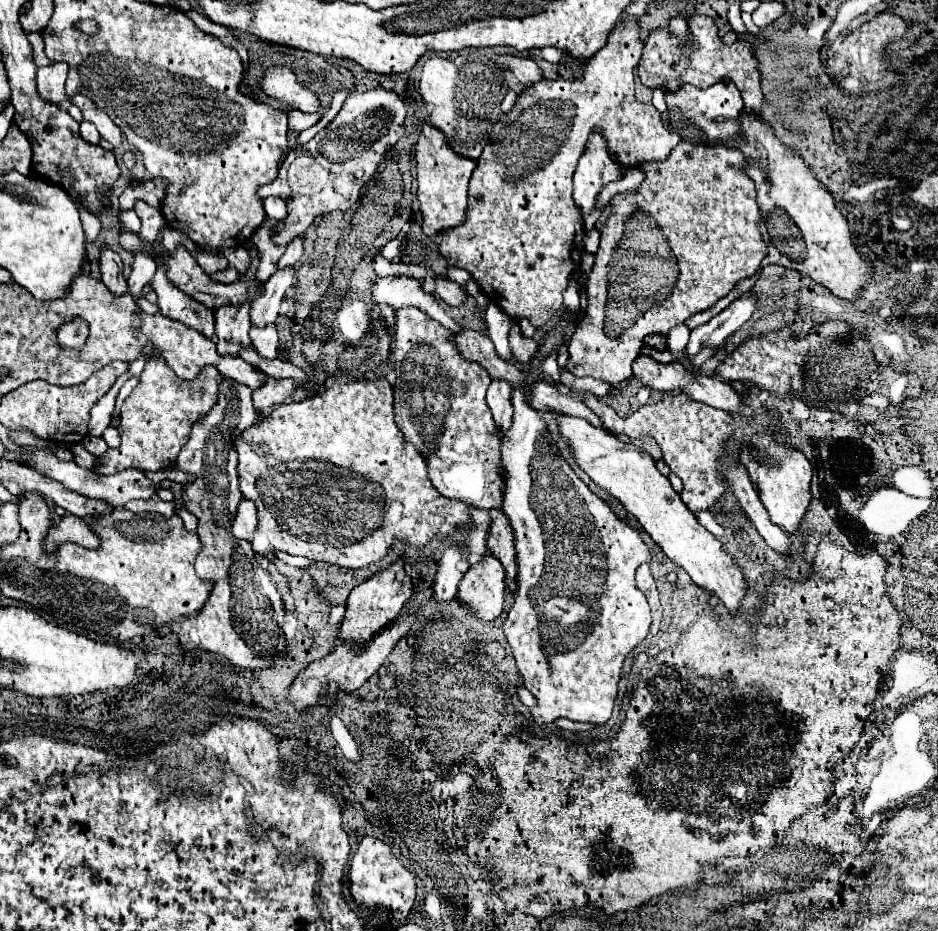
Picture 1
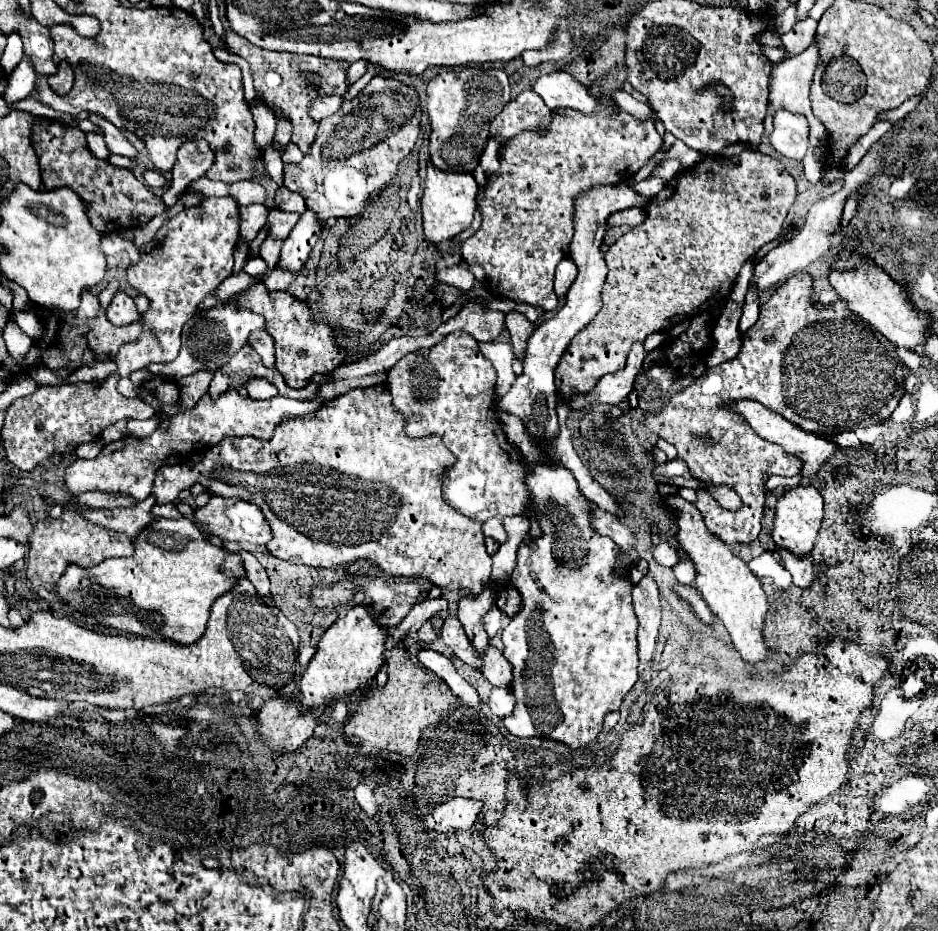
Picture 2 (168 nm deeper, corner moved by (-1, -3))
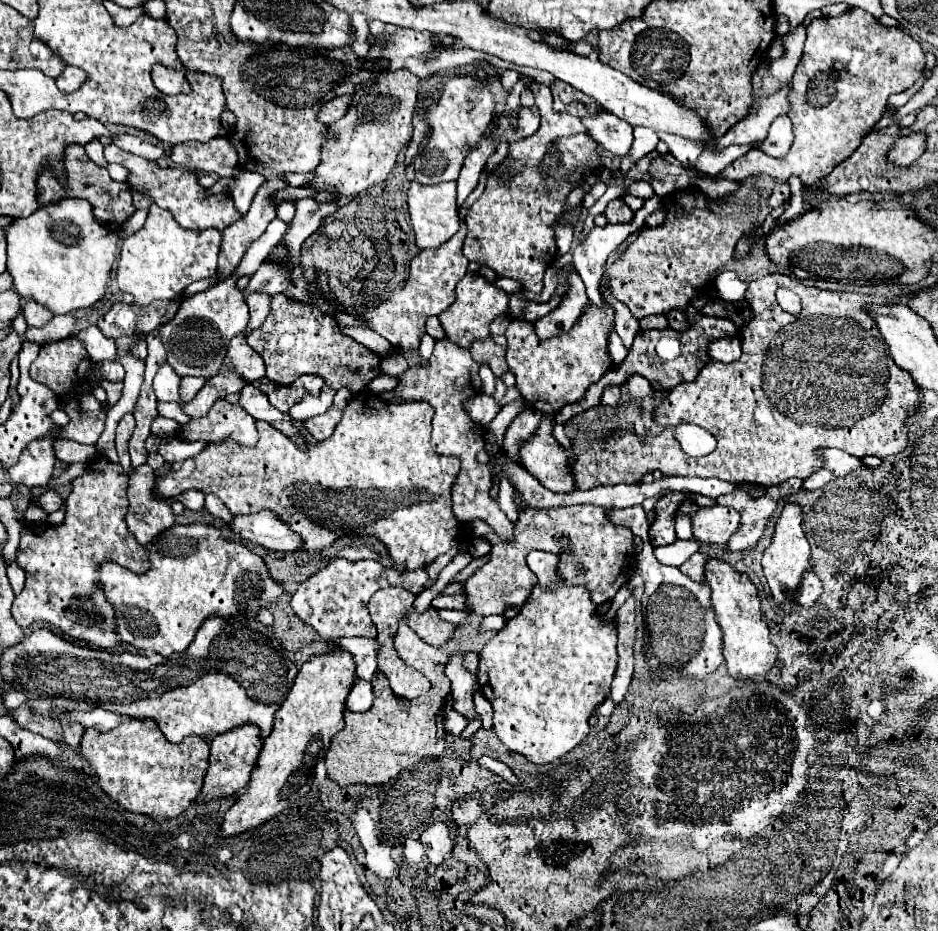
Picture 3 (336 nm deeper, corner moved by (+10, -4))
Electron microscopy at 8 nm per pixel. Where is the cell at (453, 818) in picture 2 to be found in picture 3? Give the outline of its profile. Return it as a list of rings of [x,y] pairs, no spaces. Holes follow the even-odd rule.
[[[433,823],[428,827],[421,835],[420,842],[425,848],[427,861],[431,861],[433,865],[441,865],[453,847],[449,829],[443,823]]]

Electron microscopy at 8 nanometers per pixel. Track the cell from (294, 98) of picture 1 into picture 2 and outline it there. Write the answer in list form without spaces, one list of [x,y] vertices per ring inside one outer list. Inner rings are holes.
[[[324,96],[324,98],[314,98],[312,106],[310,106],[310,114],[314,120],[322,120],[326,116],[332,116],[342,104],[340,96]]]

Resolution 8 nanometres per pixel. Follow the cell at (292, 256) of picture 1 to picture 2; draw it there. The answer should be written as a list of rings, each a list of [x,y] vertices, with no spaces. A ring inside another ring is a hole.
[[[272,270],[266,278],[264,284],[268,290],[286,290],[288,284],[294,280],[294,274],[288,274],[288,270]]]

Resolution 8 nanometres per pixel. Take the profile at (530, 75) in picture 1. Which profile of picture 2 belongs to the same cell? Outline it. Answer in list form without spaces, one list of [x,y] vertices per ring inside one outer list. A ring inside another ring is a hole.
[[[548,72],[548,74],[542,74],[534,88],[532,88],[544,102],[550,110],[556,110],[556,108],[574,108],[574,110],[580,110],[584,114],[592,114],[594,108],[596,108],[596,100],[588,94],[586,86],[576,82],[570,74],[566,72]]]

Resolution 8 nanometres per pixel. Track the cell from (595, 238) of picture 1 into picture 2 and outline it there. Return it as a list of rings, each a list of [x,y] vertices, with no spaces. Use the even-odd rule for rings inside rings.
[[[628,208],[628,210],[620,210],[620,212],[614,212],[607,220],[607,229],[609,226],[620,226],[620,224],[626,224],[626,226],[638,226],[640,222],[644,220],[644,210],[642,208]]]

